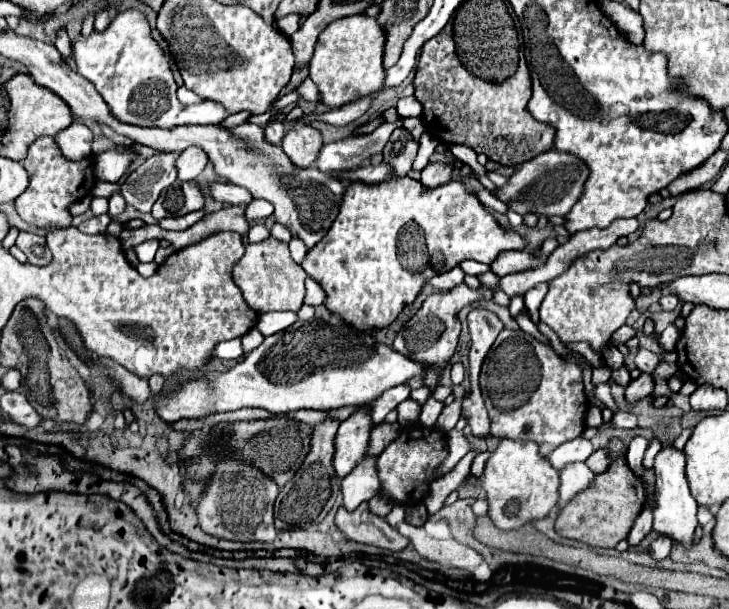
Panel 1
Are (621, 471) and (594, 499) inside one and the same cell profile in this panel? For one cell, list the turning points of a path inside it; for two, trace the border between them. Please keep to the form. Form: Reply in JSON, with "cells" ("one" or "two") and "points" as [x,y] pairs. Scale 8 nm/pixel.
{"cells":"one","points":[[616,493]]}

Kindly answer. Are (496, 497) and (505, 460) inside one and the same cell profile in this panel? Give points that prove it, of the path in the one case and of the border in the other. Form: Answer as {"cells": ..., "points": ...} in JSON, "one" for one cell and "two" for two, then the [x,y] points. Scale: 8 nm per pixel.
{"cells":"one","points":[[506,479]]}

